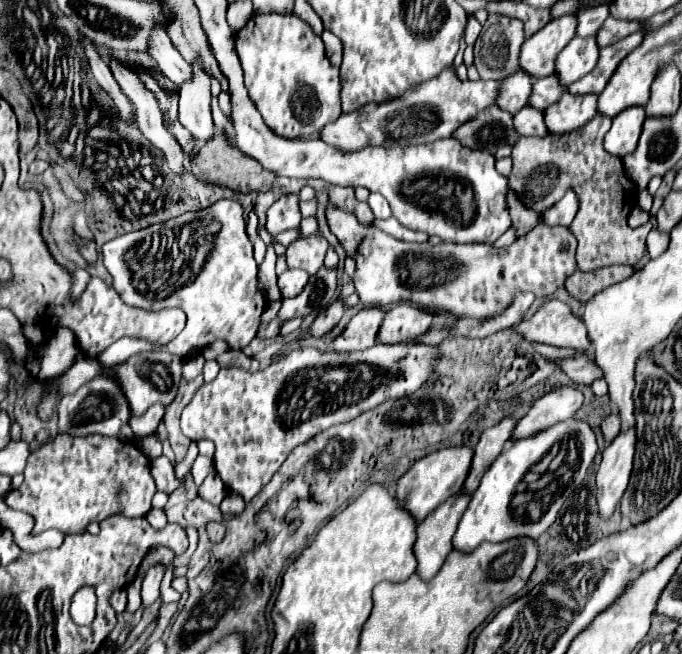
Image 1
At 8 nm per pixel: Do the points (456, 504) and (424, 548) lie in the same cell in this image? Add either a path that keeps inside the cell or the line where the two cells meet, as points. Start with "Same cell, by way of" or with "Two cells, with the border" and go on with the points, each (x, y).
Same cell, by way of (440, 529)

